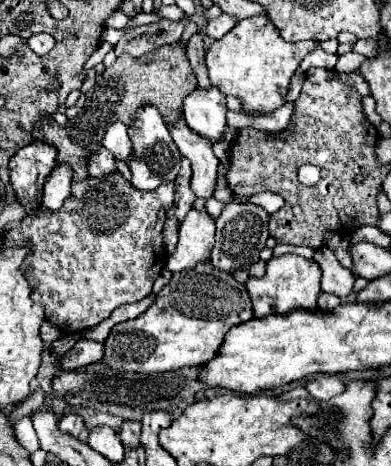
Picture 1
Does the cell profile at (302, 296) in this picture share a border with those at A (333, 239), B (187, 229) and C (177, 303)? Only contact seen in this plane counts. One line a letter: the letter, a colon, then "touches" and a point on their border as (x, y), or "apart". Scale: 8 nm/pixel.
A: apart
B: apart
C: touches (250, 299)

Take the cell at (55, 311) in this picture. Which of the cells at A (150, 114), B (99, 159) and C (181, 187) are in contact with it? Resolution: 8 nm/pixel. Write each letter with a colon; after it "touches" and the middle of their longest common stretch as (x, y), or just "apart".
A: touches (151, 189)
B: touches (104, 174)
C: touches (173, 193)

